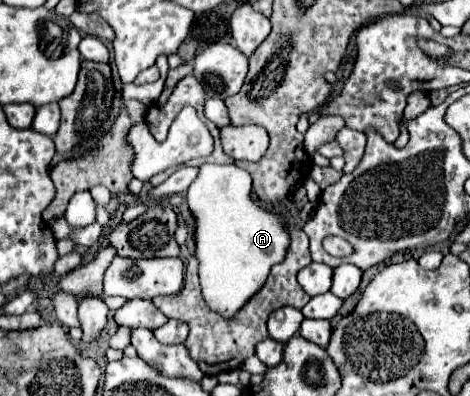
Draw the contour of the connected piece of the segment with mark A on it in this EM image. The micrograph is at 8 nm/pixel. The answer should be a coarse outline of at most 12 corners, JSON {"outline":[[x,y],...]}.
{"outline":[[235,164],[187,190],[203,298],[231,318],[285,258]]}

